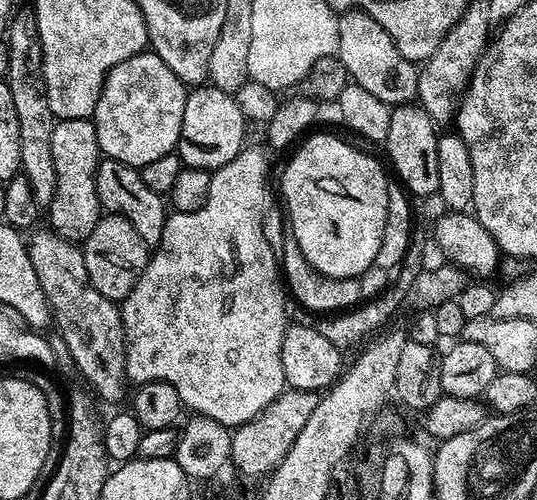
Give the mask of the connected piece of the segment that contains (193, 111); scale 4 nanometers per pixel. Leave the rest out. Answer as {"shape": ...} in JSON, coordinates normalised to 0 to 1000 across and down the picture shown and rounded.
{"shape":[[[393,170],[363,172],[346,192],[343,242],[335,250],[328,308],[337,314],[345,332],[371,334],[397,346],[425,330],[432,314],[451,304],[460,284],[458,260],[458,236],[454,226],[447,226],[447,210],[430,184],[412,182]]]}

